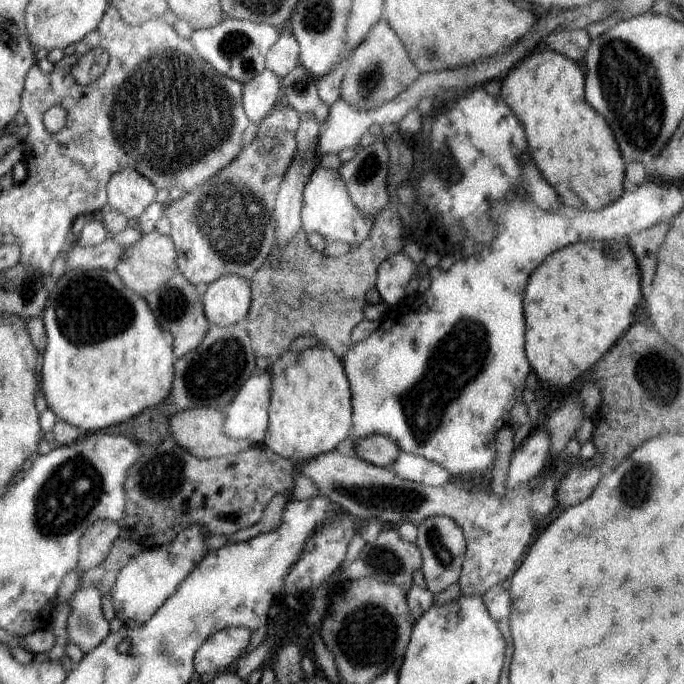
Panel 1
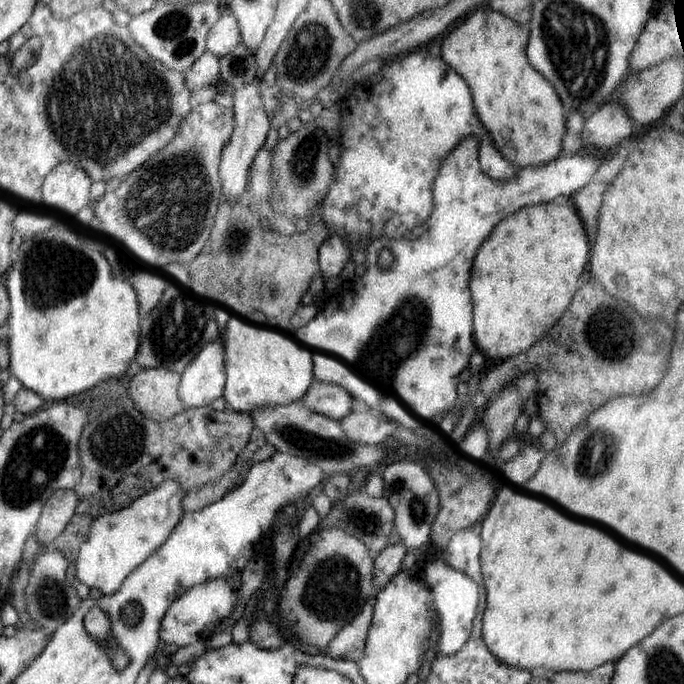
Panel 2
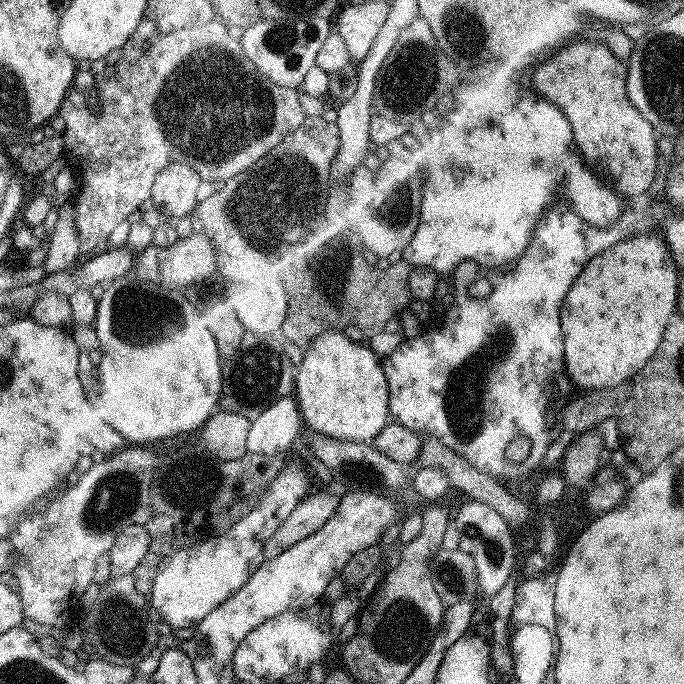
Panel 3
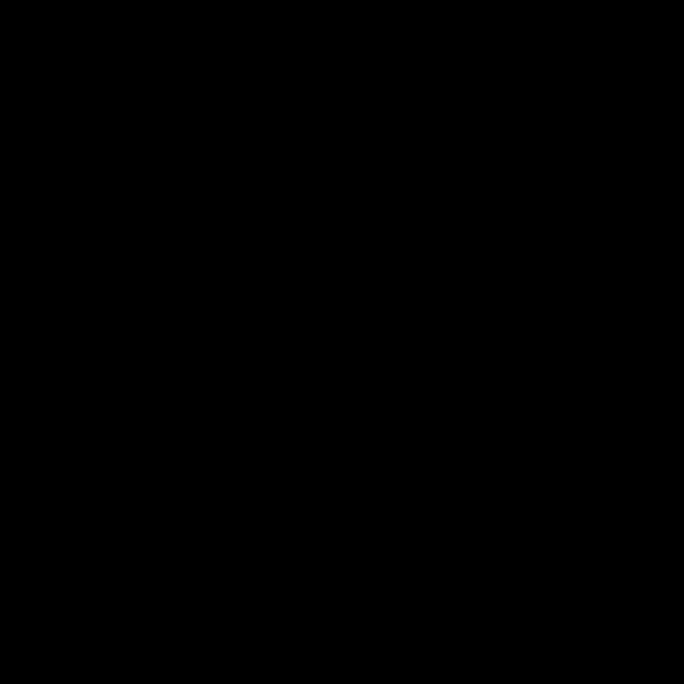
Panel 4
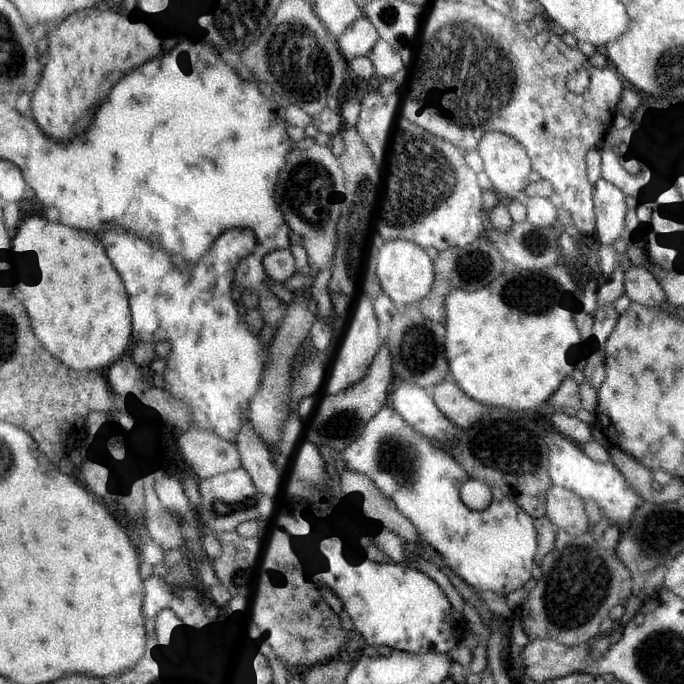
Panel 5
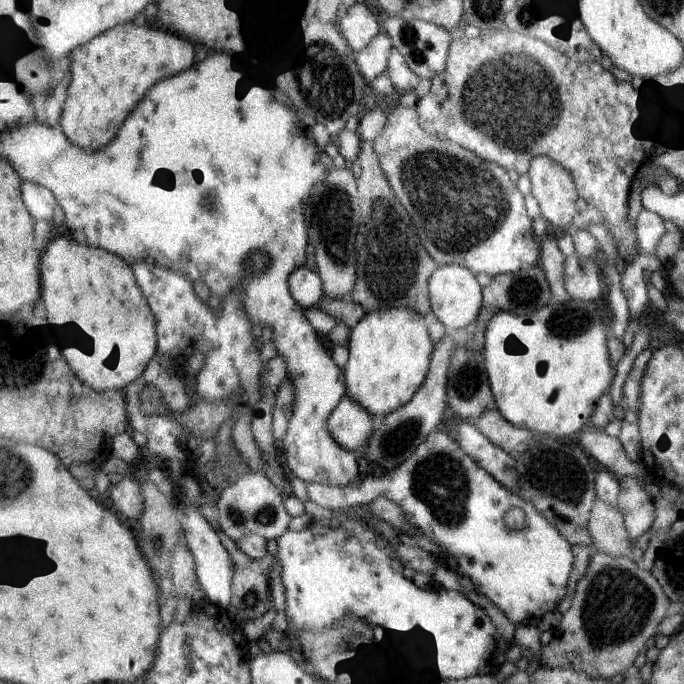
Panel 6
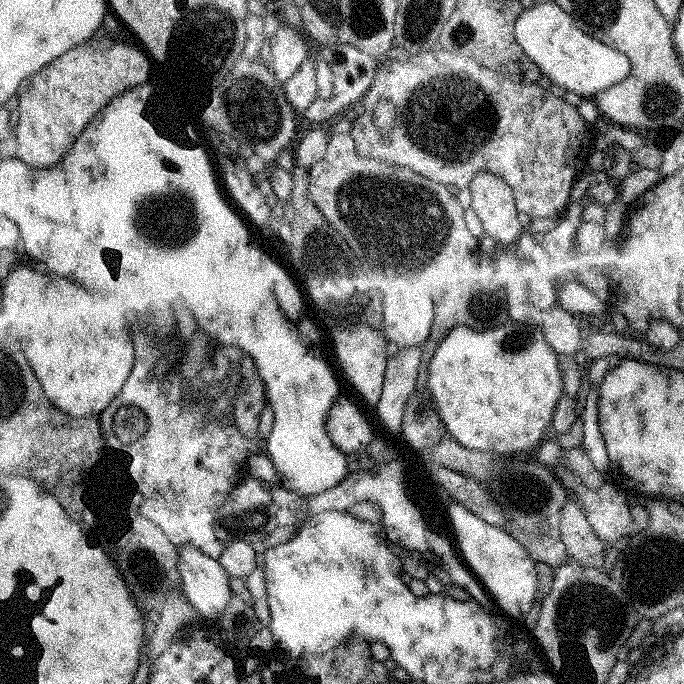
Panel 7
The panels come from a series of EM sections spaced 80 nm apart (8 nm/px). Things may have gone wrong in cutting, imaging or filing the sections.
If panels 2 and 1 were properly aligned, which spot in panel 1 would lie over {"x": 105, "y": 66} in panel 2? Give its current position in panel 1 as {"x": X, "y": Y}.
{"x": 171, "y": 77}

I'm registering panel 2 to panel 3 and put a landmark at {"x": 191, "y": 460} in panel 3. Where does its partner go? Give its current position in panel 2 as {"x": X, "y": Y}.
{"x": 115, "y": 418}

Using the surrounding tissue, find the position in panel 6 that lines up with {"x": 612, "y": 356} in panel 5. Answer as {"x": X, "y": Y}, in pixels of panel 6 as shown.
{"x": 653, "y": 383}

